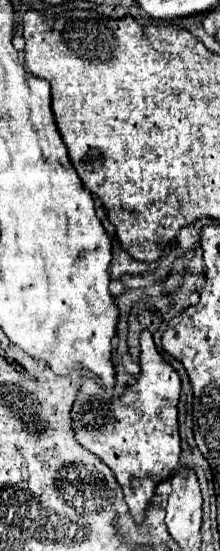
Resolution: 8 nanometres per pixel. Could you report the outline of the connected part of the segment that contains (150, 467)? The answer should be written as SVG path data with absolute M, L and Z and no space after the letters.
M144 329L140 335L140 377L136 383L130 385L124 395L114 397L94 379L86 377L82 379L72 405L72 429L76 441L112 469L138 525L144 521L144 509L152 499L156 485L168 479L178 465L178 399L180 377L158 353L150 329Z

